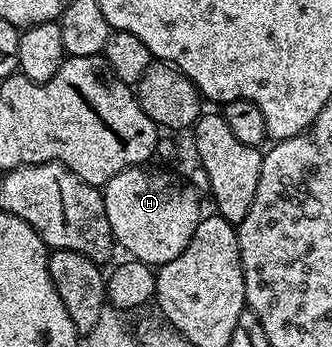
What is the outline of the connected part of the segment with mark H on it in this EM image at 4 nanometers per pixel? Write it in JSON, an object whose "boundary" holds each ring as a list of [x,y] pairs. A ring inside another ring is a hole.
{"boundary":[[[150,166],[126,167],[117,177],[103,184],[103,200],[105,201],[105,217],[109,217],[109,229],[112,240],[128,251],[131,259],[140,259],[143,263],[162,265],[173,261],[185,245],[193,237],[193,229],[197,229],[201,218],[199,211],[200,192],[186,178],[178,179],[167,171],[150,171]]]}

